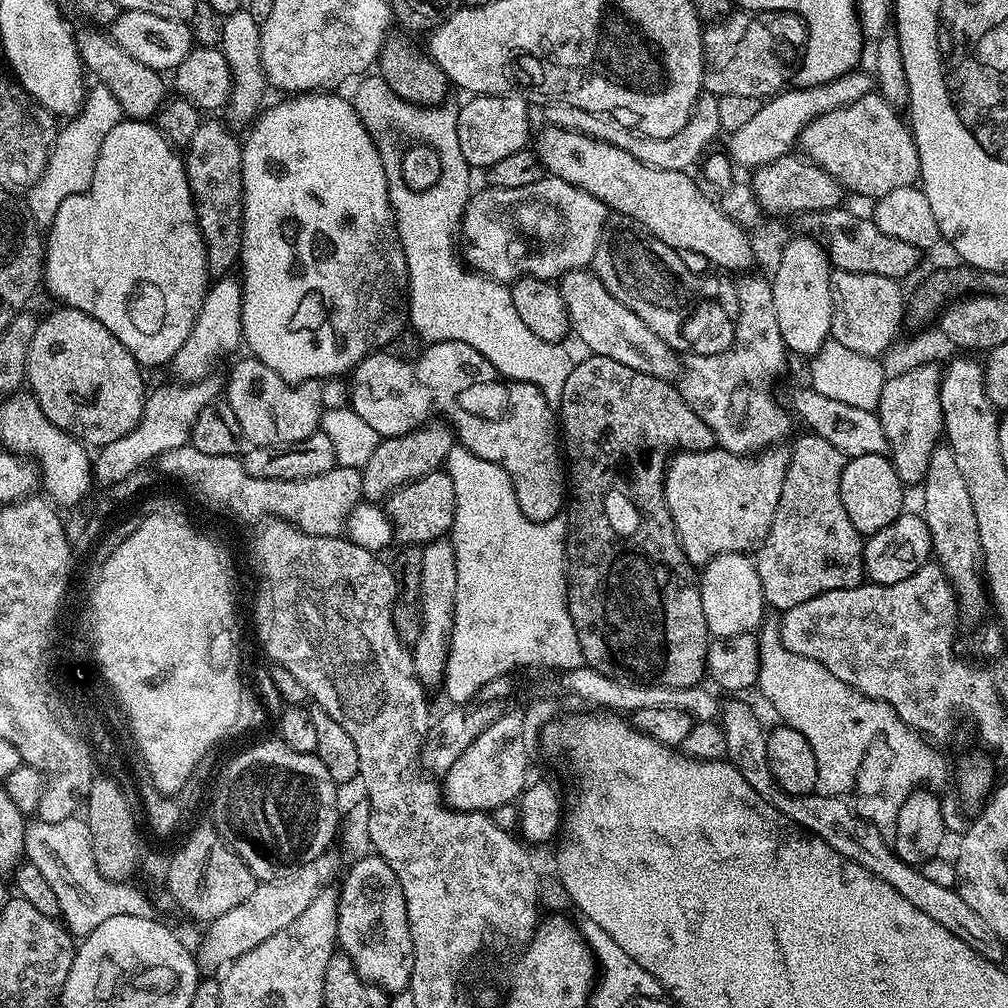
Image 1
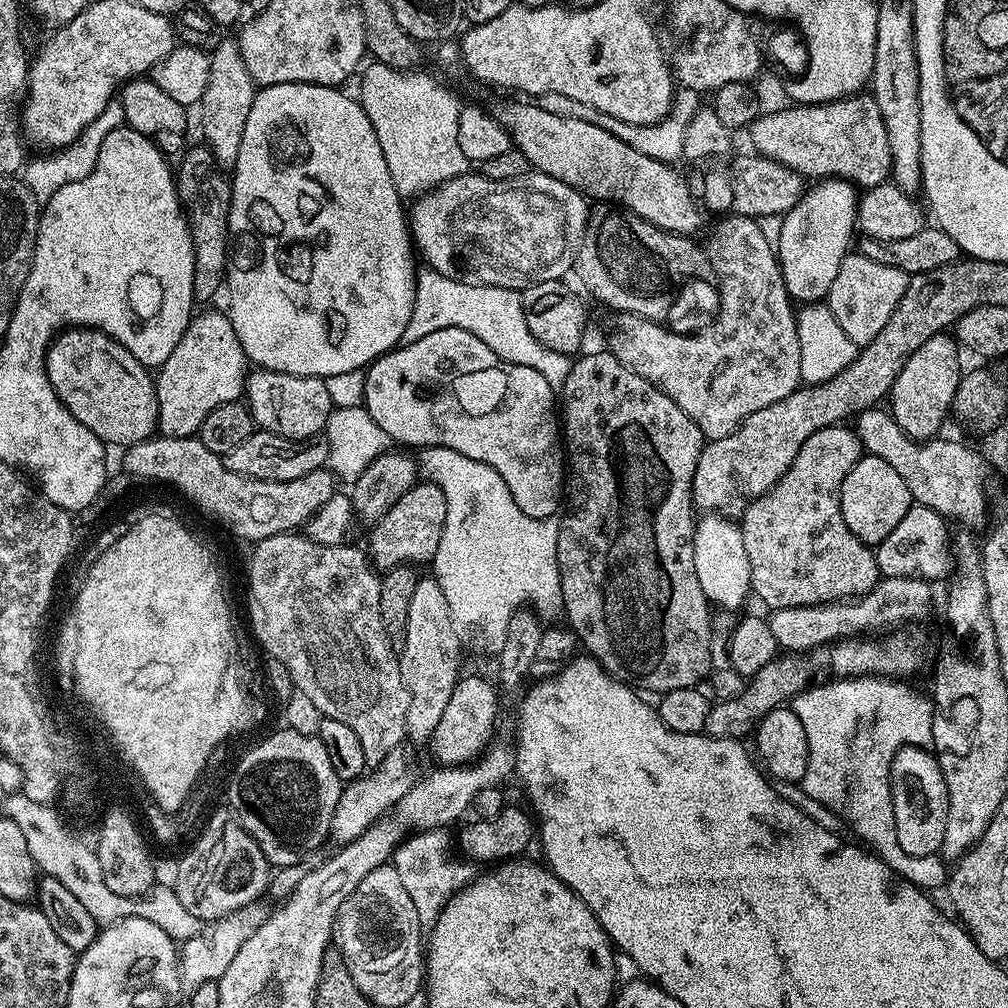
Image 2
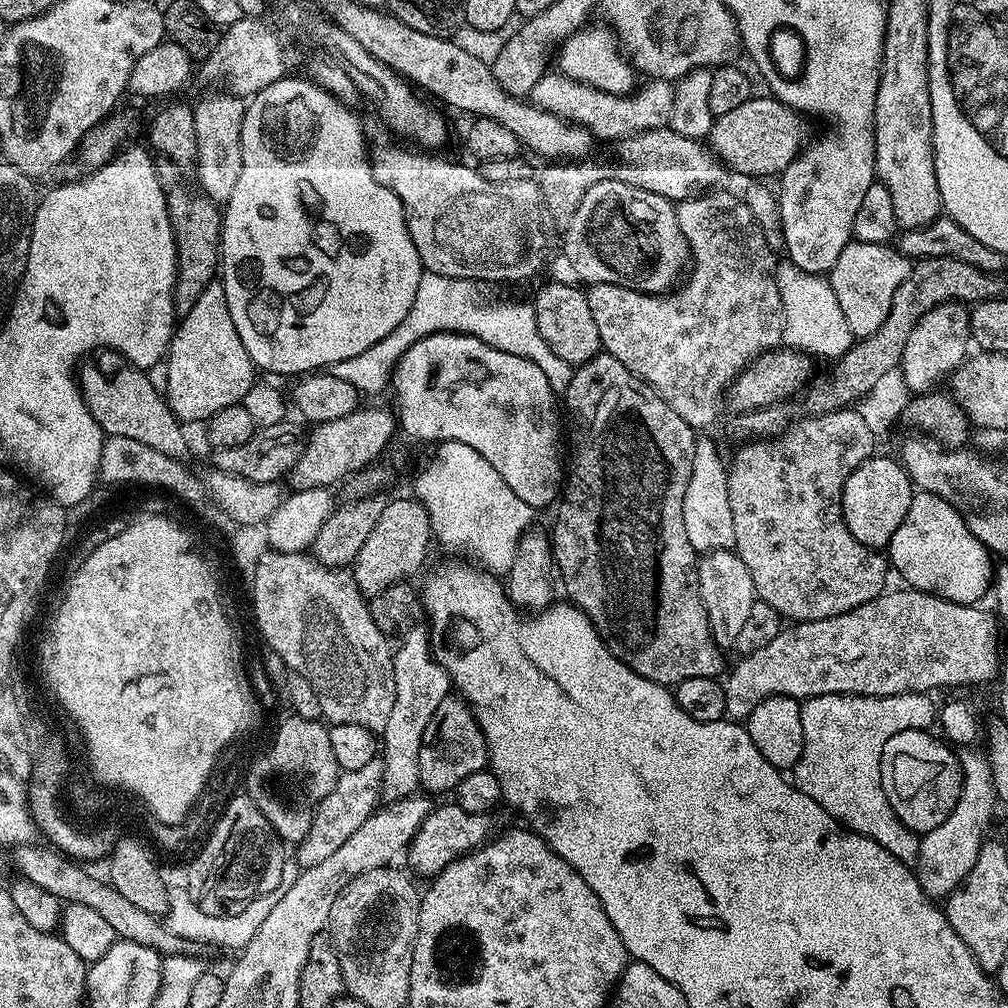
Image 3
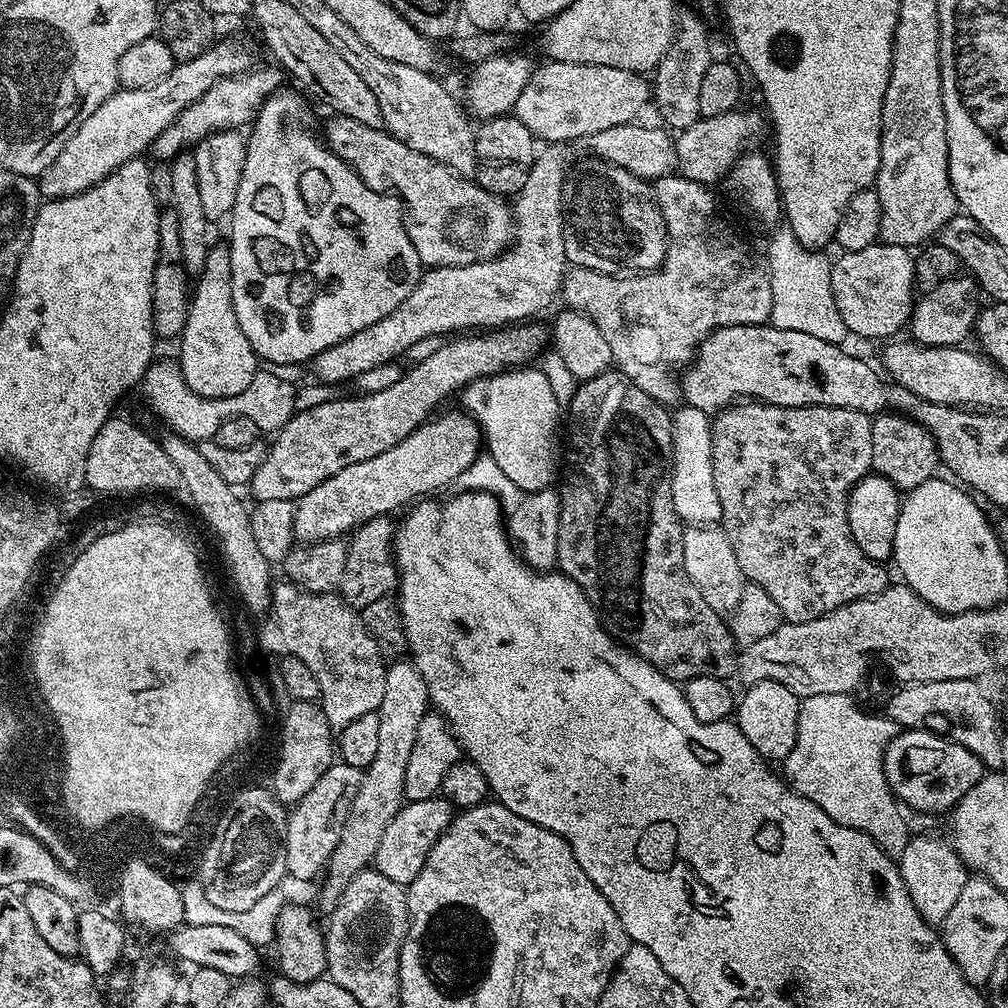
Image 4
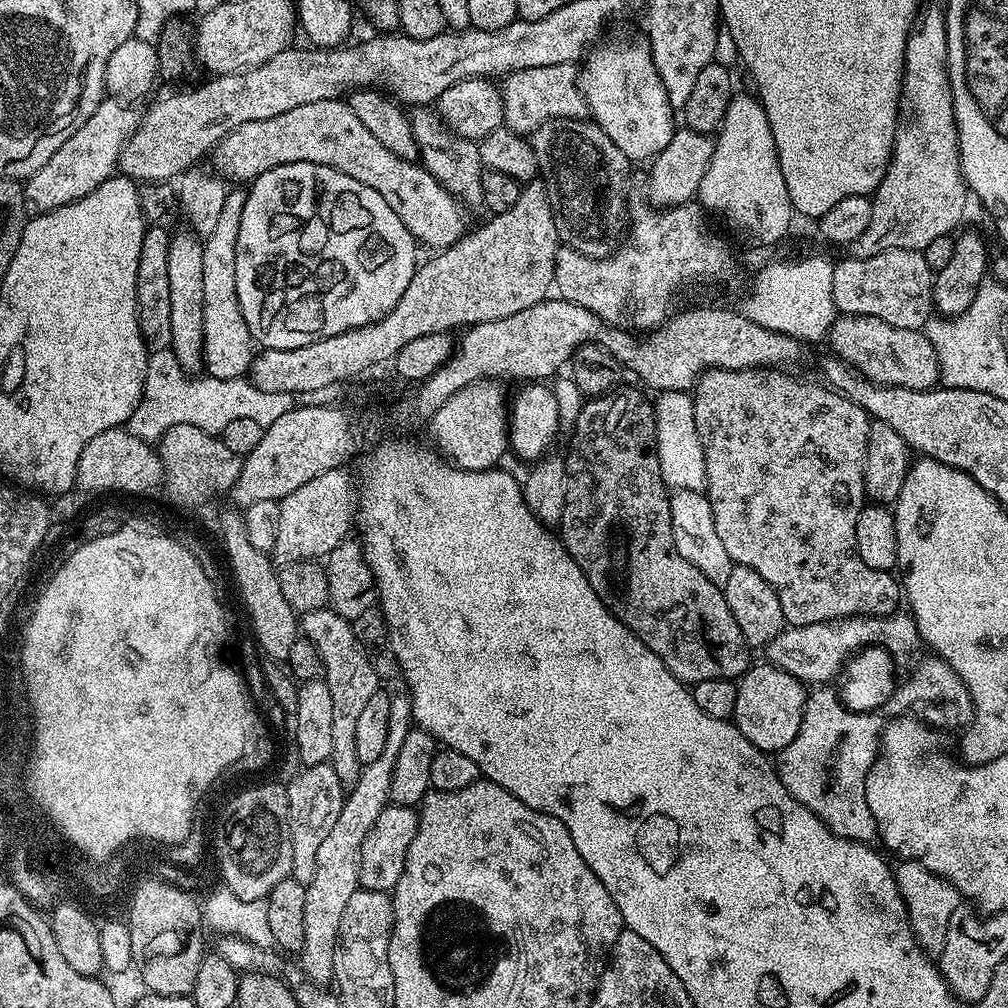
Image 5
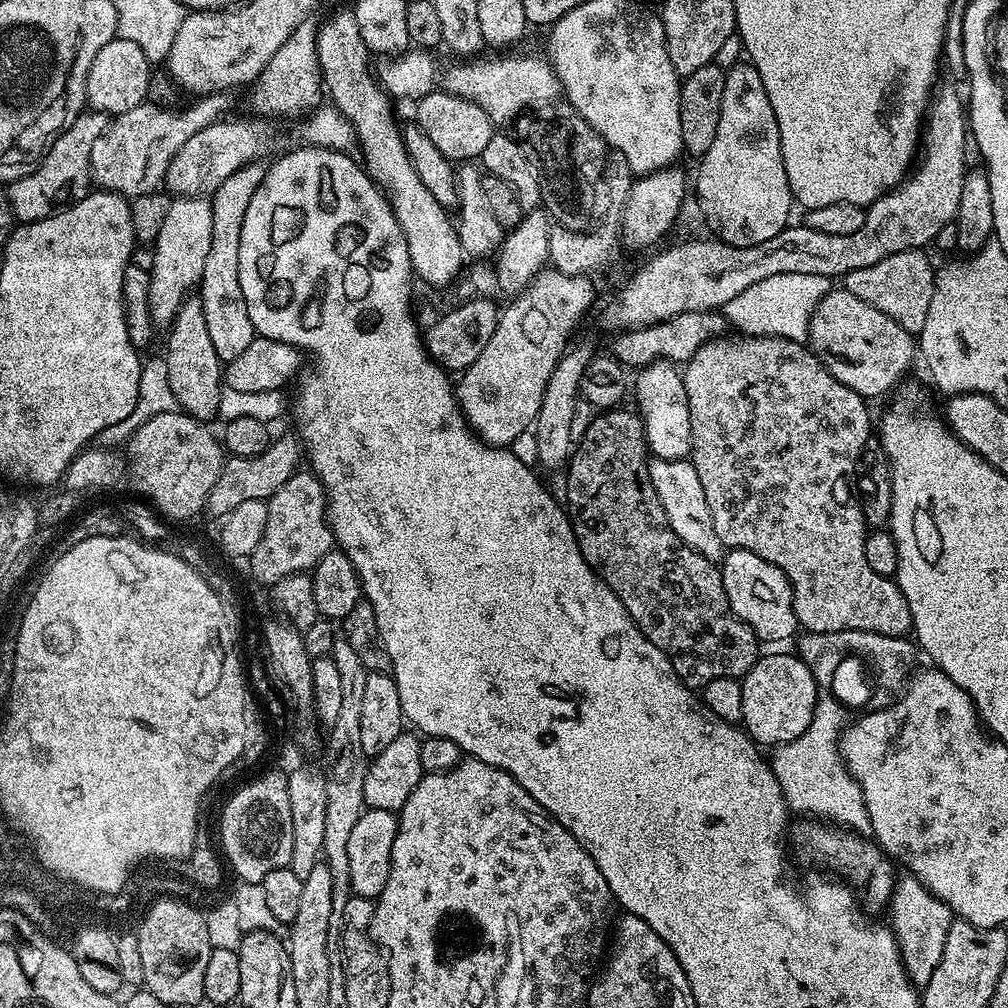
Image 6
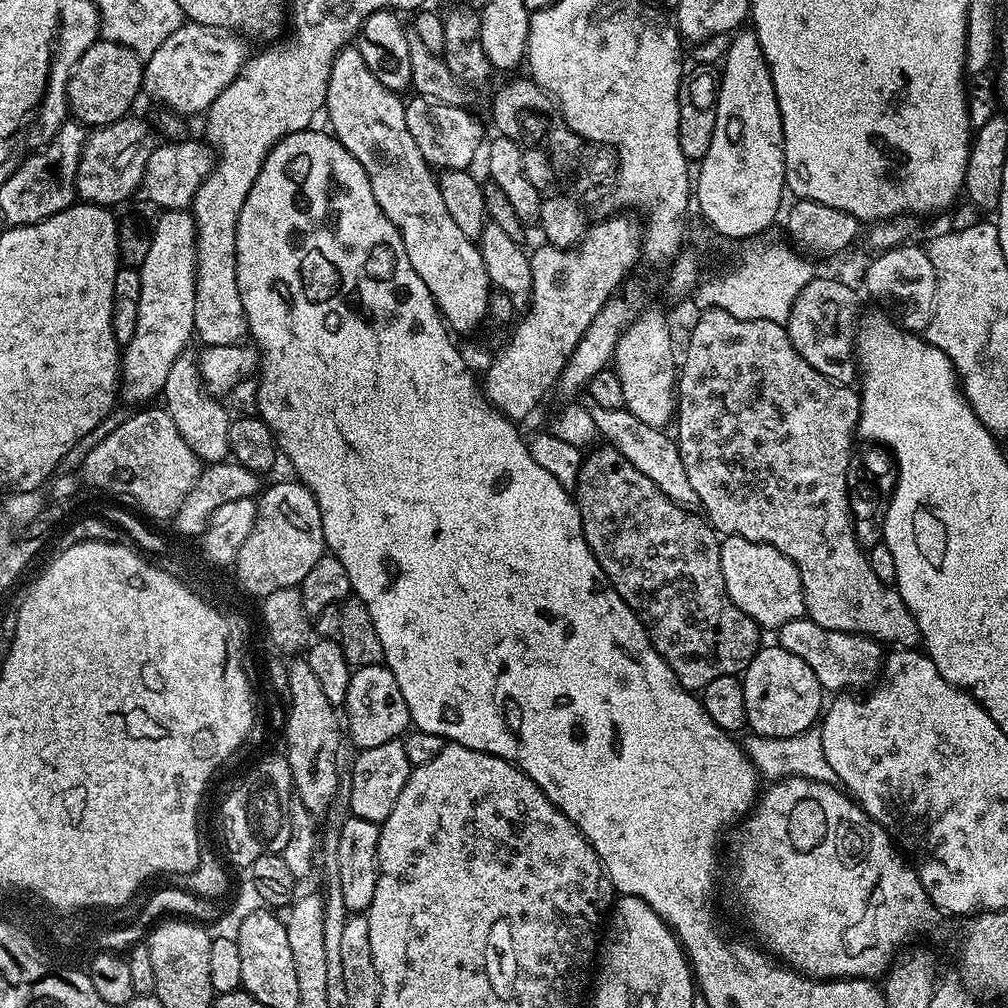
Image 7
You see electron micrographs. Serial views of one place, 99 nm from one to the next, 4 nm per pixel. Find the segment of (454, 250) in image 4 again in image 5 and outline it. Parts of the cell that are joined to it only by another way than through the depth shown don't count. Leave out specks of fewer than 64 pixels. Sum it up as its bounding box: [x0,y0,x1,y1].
[214,99,469,250]

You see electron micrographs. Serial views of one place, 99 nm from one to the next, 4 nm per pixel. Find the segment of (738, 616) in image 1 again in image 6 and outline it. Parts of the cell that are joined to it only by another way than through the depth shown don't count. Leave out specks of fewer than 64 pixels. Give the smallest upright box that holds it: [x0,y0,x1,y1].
[634,359,691,460]

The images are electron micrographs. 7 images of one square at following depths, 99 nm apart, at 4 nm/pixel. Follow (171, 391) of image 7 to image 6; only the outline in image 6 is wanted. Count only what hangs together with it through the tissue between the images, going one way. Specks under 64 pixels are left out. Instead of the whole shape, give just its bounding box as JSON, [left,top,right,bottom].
[163,294,222,422]

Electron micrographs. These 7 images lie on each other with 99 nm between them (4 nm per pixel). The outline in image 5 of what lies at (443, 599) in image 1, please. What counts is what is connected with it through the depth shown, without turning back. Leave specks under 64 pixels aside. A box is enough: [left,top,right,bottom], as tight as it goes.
[298,690,412,986]

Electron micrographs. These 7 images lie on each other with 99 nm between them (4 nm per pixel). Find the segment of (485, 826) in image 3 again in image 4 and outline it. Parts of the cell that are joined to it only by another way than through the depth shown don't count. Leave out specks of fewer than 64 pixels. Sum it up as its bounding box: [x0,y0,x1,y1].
[374,794,454,886]

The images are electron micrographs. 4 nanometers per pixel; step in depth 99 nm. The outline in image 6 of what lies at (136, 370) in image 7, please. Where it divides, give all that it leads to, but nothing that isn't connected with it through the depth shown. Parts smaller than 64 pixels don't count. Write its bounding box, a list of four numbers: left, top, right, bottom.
[150,196,214,329]

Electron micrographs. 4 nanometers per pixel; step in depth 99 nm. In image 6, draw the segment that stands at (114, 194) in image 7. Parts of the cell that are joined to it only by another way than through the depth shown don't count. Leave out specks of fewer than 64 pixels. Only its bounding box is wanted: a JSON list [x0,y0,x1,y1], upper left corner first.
[90,91,232,198]

